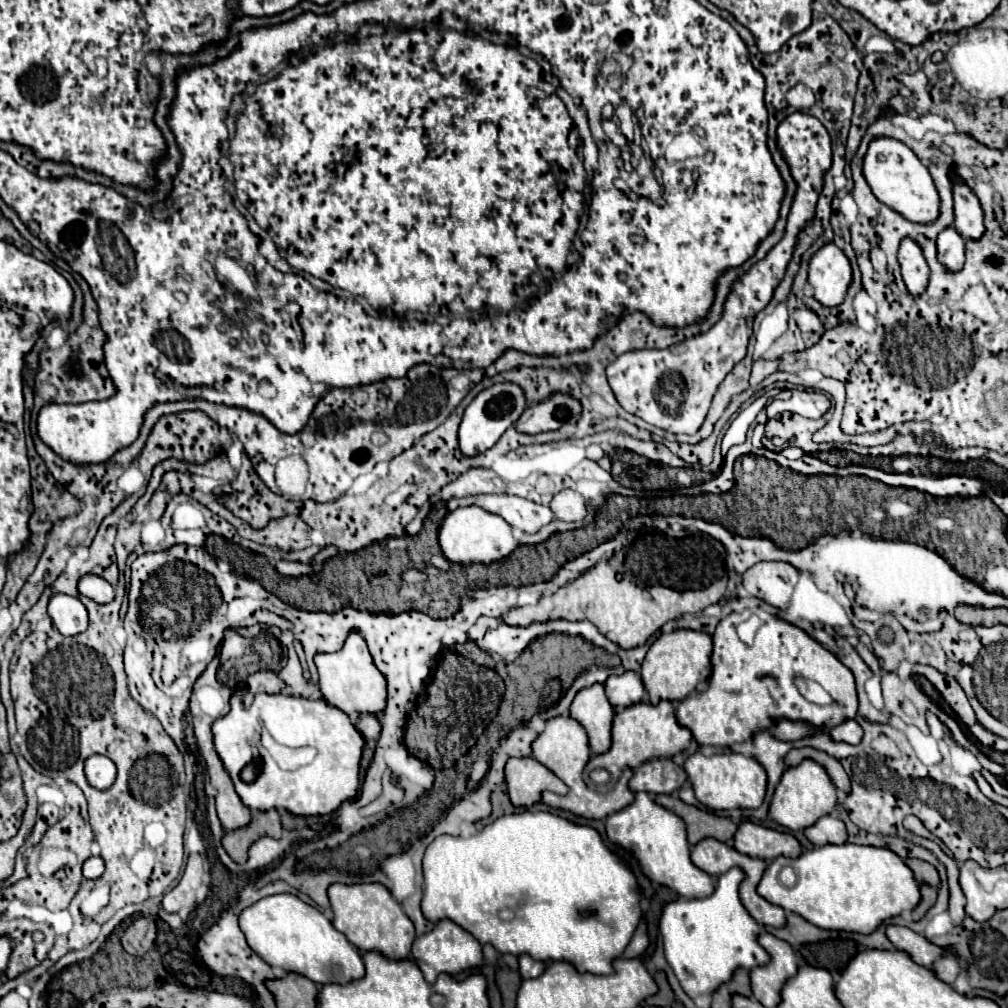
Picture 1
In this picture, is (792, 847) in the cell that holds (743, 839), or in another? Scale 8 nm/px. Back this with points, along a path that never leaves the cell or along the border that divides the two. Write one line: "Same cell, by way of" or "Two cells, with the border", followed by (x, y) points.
Same cell, by way of (769, 850)

